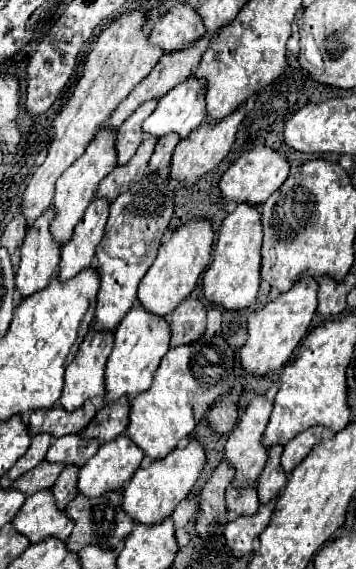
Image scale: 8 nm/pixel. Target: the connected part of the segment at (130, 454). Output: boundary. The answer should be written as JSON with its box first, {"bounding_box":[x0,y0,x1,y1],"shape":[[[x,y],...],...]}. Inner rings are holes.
{"bounding_box":[77,435,143,497],"shape":[[[121,435],[103,443],[99,451],[79,469],[77,489],[85,497],[99,497],[107,491],[119,491],[139,469],[143,461],[141,449]]]}

